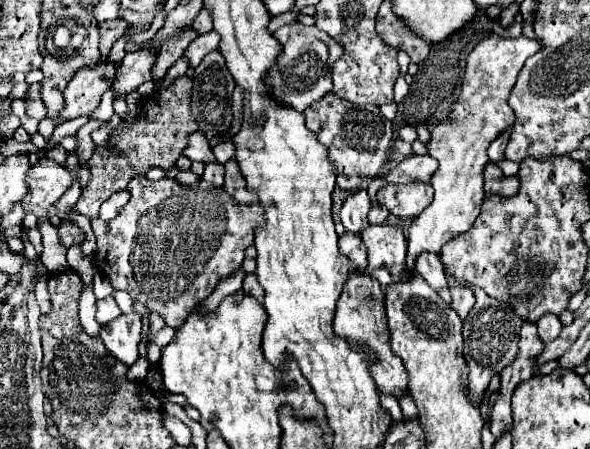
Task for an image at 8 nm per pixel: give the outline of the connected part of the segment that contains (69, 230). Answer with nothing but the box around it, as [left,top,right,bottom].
[58,221,84,247]

